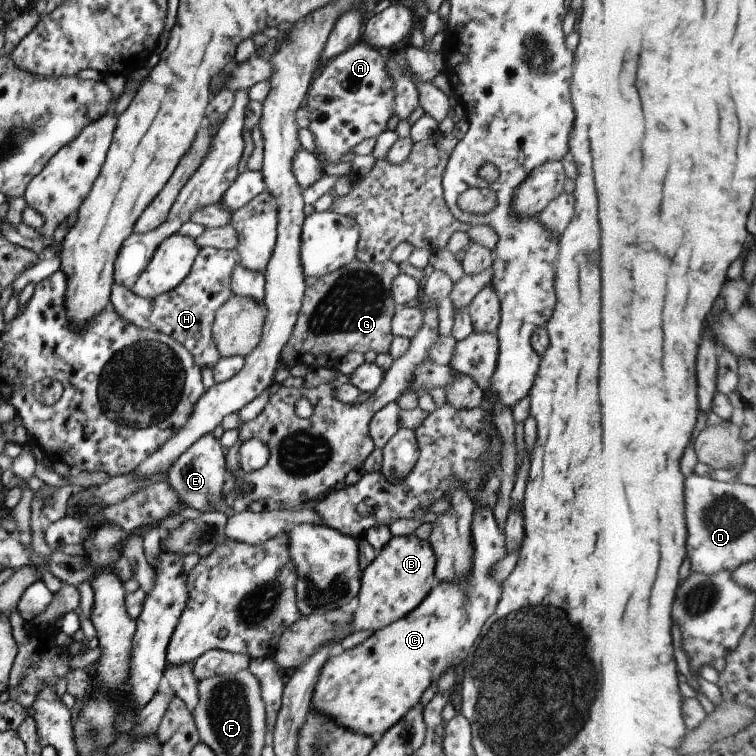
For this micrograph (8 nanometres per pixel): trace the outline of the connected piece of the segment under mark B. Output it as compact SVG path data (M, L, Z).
M415 534L391 537L376 558L361 574L361 588L357 599L358 608L354 613L352 630L380 629L410 614L438 586L435 575L436 557L429 540L422 540Z

